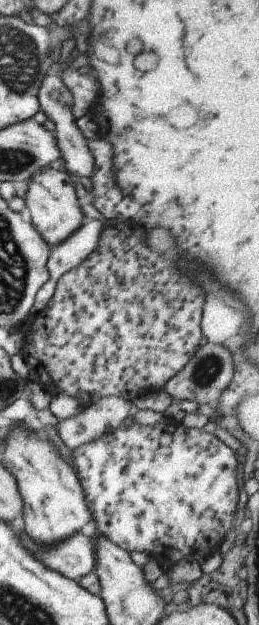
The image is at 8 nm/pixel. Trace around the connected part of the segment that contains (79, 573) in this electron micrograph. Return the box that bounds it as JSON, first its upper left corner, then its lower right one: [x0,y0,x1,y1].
[16,530,94,581]

